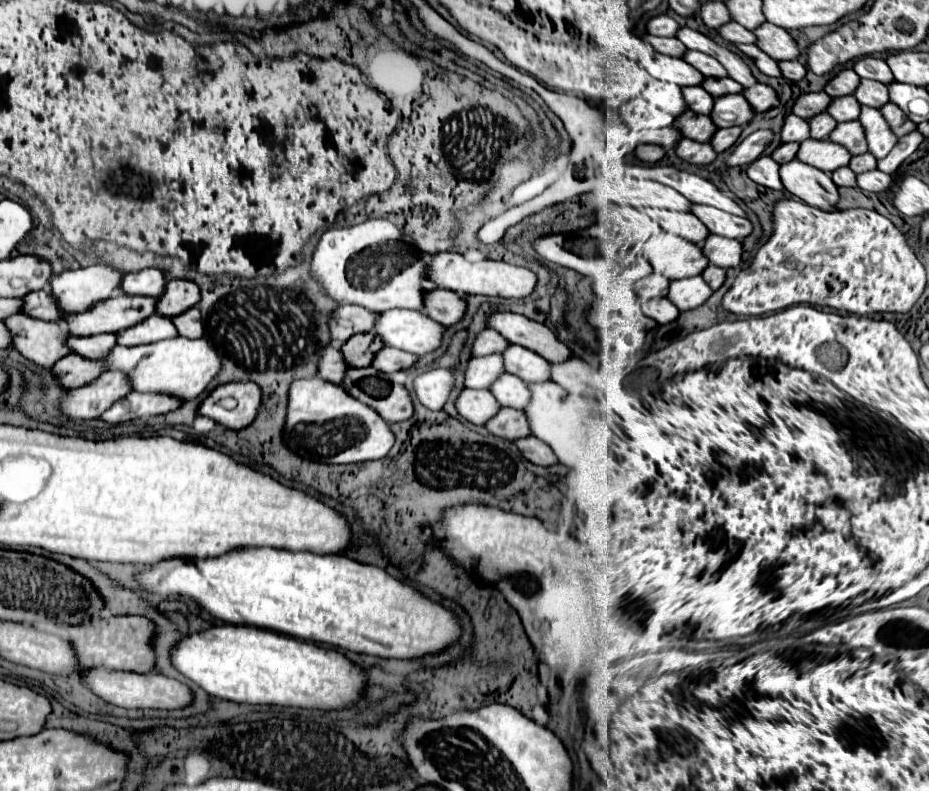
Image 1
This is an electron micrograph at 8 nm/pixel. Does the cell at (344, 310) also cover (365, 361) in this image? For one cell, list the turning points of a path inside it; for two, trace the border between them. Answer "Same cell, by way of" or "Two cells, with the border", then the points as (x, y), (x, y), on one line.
Two cells, with the border (339, 345), (344, 344), (345, 341), (348, 341), (350, 338), (353, 338), (355, 335), (358, 335), (359, 333), (372, 332)

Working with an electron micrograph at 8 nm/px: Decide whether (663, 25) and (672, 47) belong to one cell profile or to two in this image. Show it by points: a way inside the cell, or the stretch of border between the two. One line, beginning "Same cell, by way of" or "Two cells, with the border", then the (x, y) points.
Two cells, with the border (659, 37), (676, 37)

